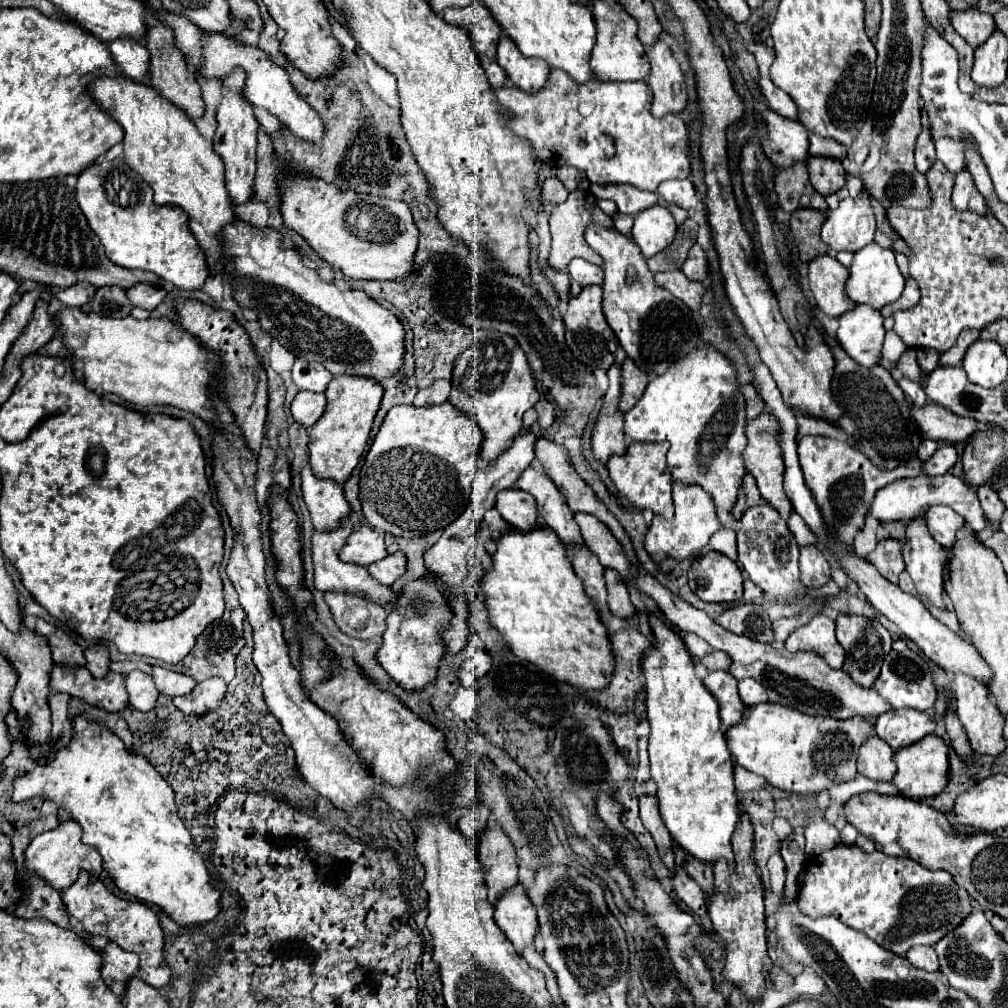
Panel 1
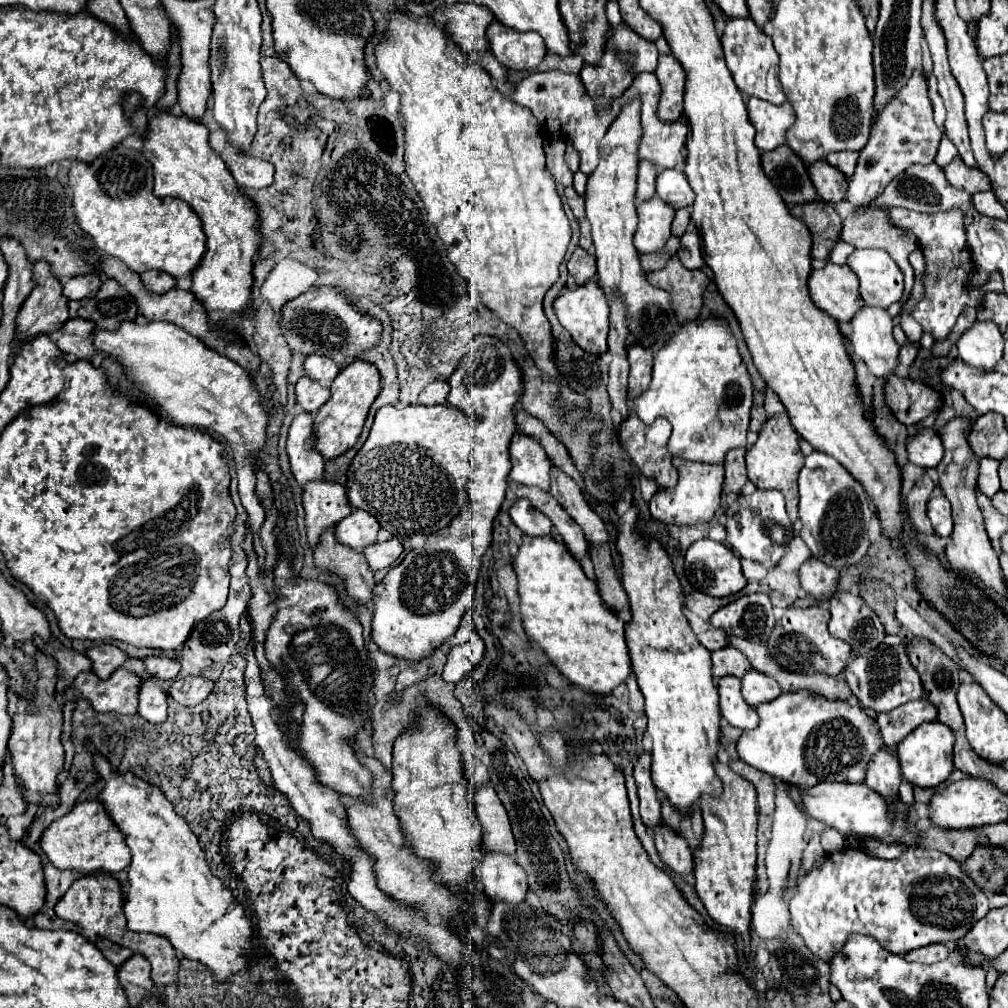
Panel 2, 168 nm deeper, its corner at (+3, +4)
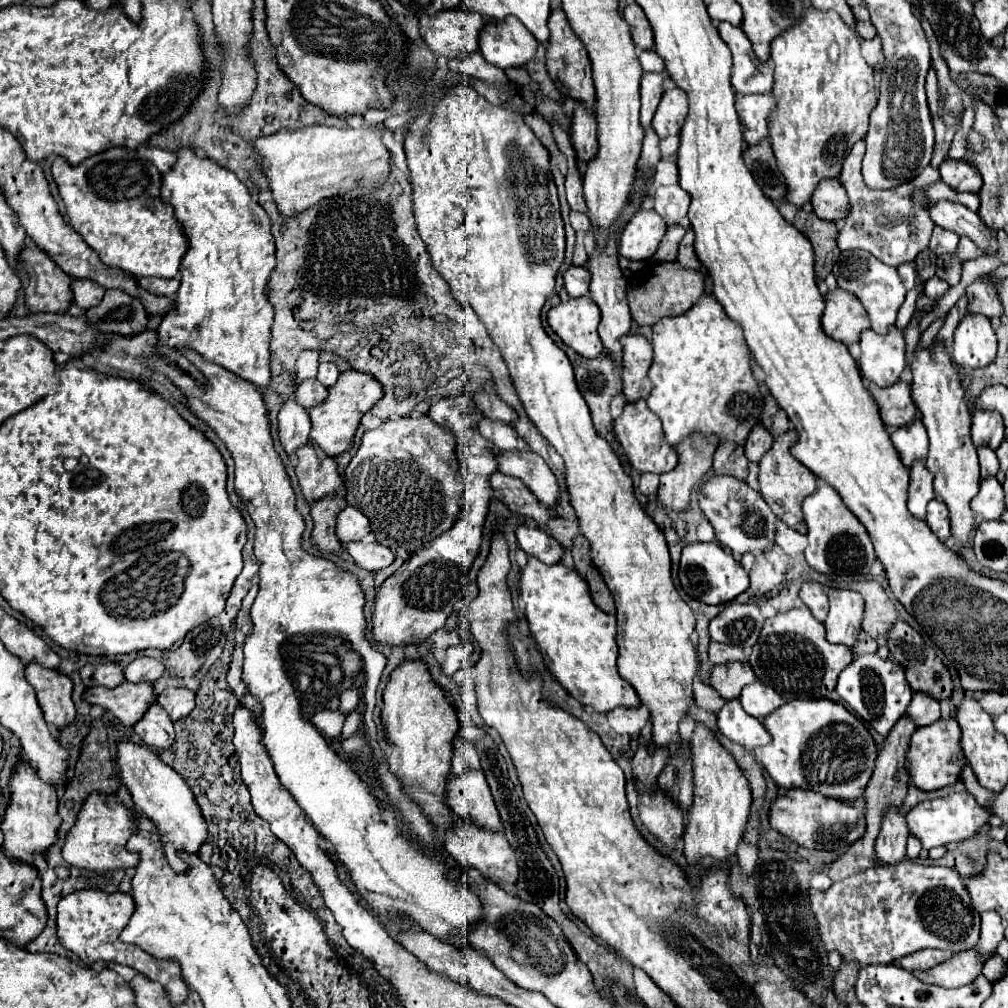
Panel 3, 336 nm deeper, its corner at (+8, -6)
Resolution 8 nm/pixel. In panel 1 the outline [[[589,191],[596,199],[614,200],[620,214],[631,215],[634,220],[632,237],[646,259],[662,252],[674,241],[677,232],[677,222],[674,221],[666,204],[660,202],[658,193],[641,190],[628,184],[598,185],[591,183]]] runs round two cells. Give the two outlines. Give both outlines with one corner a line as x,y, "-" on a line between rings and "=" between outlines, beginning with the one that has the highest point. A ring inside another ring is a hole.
591,183
589,191
596,199
614,200
620,214
631,215
660,202
658,193
641,190
628,184
598,185
=
659,202
635,214
632,237
646,259
662,252
674,241
677,222
666,204

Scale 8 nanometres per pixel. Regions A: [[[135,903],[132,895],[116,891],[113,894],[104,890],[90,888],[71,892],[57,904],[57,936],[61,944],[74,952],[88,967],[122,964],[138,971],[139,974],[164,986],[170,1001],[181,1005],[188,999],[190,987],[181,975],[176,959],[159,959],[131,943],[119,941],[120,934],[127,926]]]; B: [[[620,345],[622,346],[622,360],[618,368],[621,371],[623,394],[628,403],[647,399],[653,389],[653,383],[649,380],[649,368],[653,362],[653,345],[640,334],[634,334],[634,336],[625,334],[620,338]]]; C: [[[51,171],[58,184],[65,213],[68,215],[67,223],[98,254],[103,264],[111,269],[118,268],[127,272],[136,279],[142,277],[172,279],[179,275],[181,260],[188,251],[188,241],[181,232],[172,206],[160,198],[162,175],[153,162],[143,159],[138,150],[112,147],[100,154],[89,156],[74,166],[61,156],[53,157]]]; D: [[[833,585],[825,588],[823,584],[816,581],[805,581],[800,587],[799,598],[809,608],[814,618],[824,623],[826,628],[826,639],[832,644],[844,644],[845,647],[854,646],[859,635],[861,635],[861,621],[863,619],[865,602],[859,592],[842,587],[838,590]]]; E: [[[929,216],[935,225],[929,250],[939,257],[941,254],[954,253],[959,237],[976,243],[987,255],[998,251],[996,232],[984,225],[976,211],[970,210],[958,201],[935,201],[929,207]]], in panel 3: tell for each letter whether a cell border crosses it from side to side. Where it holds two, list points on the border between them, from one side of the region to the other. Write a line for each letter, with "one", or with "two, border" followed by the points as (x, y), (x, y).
A: one
B: one
C: one
D: two, border (827, 588), (828, 611), (823, 622)
E: two, border (935, 225), (944, 227), (952, 232), (954, 231), (959, 236)

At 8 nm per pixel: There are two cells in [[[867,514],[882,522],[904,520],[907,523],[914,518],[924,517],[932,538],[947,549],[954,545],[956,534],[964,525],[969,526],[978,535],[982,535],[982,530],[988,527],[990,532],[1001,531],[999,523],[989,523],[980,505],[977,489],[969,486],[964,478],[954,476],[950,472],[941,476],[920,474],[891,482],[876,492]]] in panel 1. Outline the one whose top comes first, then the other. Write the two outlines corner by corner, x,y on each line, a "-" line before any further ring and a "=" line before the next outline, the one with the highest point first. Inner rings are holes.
944,473
941,476
928,476
920,474
919,476
898,479
891,484
880,488
871,505
868,507
867,514
874,516
882,522
892,522
904,520
909,522
917,517
924,517
931,506
944,505
950,506
961,518
964,518
966,525
977,533
982,535
982,530
990,527
990,532
1001,531
999,523
990,524
988,517
980,505
980,499
977,496
977,489
969,486
964,478
954,476
953,473
=
944,505
931,506
924,519
932,538
947,549
954,545
958,530
966,525
960,514

